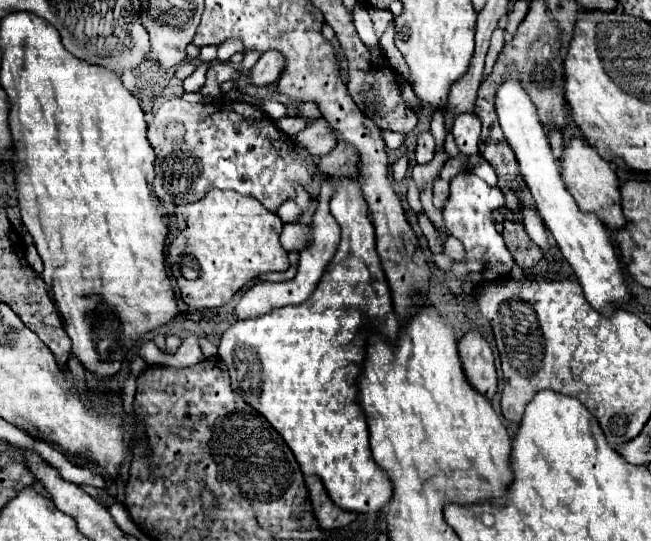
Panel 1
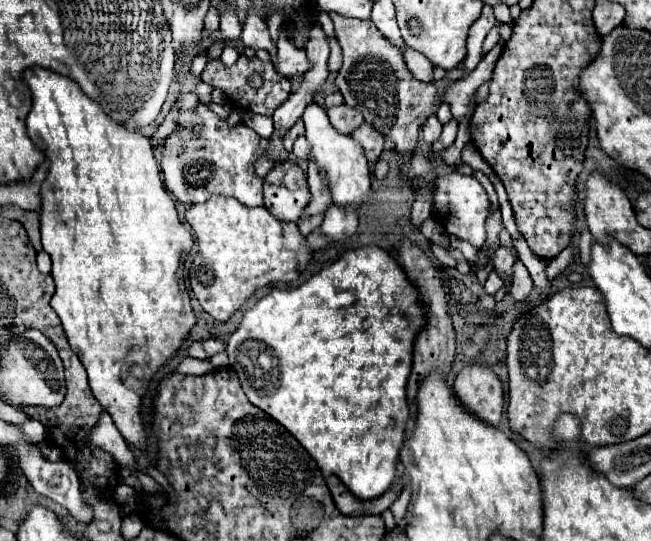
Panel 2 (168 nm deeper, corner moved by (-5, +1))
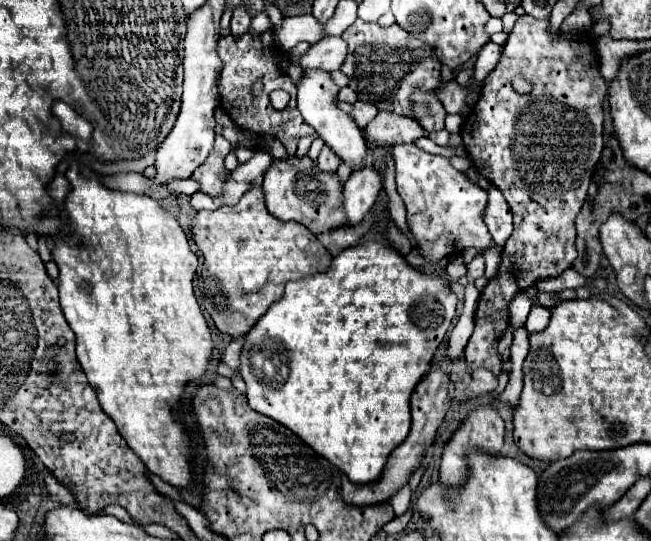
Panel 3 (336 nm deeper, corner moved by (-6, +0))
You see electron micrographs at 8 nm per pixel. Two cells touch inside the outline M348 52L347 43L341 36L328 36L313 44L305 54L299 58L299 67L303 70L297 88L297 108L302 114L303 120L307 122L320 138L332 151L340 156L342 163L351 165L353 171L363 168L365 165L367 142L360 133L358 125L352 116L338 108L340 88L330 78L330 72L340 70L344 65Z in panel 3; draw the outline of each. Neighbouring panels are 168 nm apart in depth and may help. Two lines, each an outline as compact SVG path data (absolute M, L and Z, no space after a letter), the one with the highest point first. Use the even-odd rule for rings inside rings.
M328 36L313 44L299 58L299 67L303 71L319 69L328 73L340 70L348 52L347 43L341 36Z
M319 69L305 70L296 84L297 88L297 108L302 114L303 120L307 122L320 138L328 145L332 151L340 156L342 163L351 165L353 171L363 168L365 165L367 142L360 133L358 125L352 116L338 108L340 88L331 75Z

